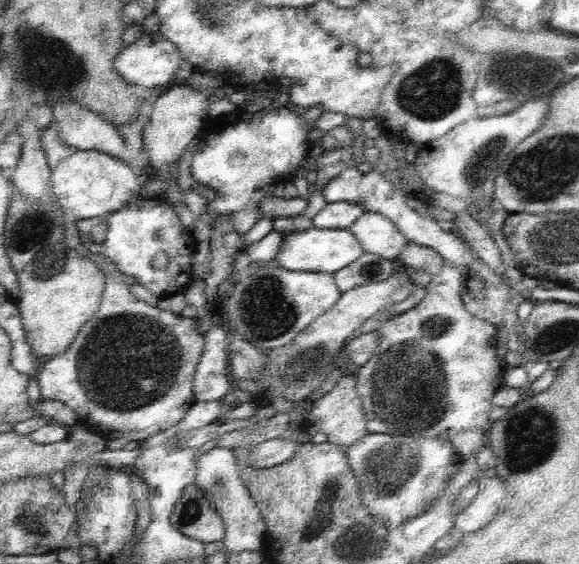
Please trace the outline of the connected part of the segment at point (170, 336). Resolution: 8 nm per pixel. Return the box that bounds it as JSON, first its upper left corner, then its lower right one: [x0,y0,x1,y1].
[35,275,204,443]

